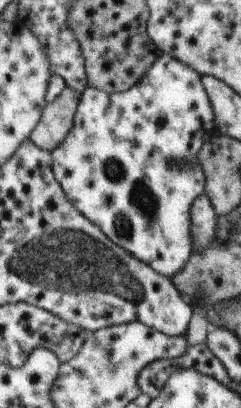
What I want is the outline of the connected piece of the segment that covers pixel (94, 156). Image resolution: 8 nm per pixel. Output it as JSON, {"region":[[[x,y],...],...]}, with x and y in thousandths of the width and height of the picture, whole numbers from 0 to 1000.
{"region":[[[710,132],[664,135],[660,147],[593,191],[598,201],[581,196],[544,218],[473,230],[448,230],[444,223],[390,213],[357,213],[311,279],[311,314],[299,319],[299,328],[282,328],[282,338],[266,338],[261,353],[216,370],[224,419],[232,436],[249,436],[249,446],[266,446],[261,466],[282,466],[282,485],[299,485],[299,495],[315,495],[315,505],[332,505],[332,515],[349,515],[349,525],[365,525],[365,534],[382,534],[382,544],[411,554],[415,564],[432,564],[432,574],[448,574],[448,583],[465,593],[510,605],[515,613],[560,625],[589,642],[660,664],[664,672],[722,684],[730,672],[772,657],[776,642],[813,623],[817,613],[813,583],[793,569],[801,564],[797,515],[813,485],[859,473],[859,426],[846,426],[842,407],[813,397],[813,387],[822,387],[813,377],[830,377],[830,365],[876,343],[892,324],[888,270],[871,240],[846,225],[846,211],[830,201],[830,179],[813,181],[805,167],[747,152]]]}

